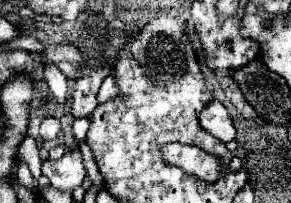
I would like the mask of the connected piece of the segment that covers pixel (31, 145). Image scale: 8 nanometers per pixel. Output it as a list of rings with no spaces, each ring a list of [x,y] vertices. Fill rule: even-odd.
[[[30,136],[24,138],[24,142],[20,144],[20,154],[18,156],[20,156],[20,160],[28,162],[32,176],[38,180],[42,176],[42,160],[38,156],[38,146],[36,146],[34,138],[30,138]]]

